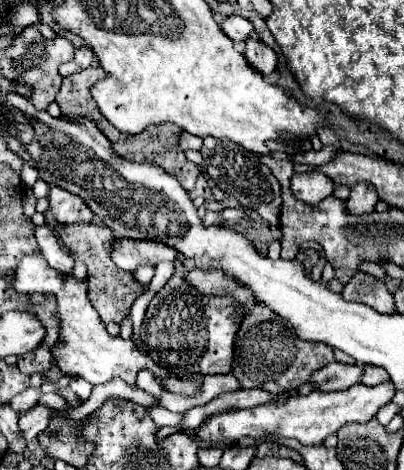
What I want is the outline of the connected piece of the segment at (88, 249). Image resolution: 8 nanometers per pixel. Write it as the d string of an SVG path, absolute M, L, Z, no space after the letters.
M69 224L59 232L59 236L65 242L65 246L69 248L71 258L79 260L87 266L87 288L89 288L87 296L89 296L93 308L99 312L101 320L105 324L109 324L109 322L121 324L121 320L125 318L131 304L145 288L137 280L133 280L131 272L123 272L123 270L115 268L115 264L111 264L109 246L113 240L113 232L107 226L99 226L99 224Z

